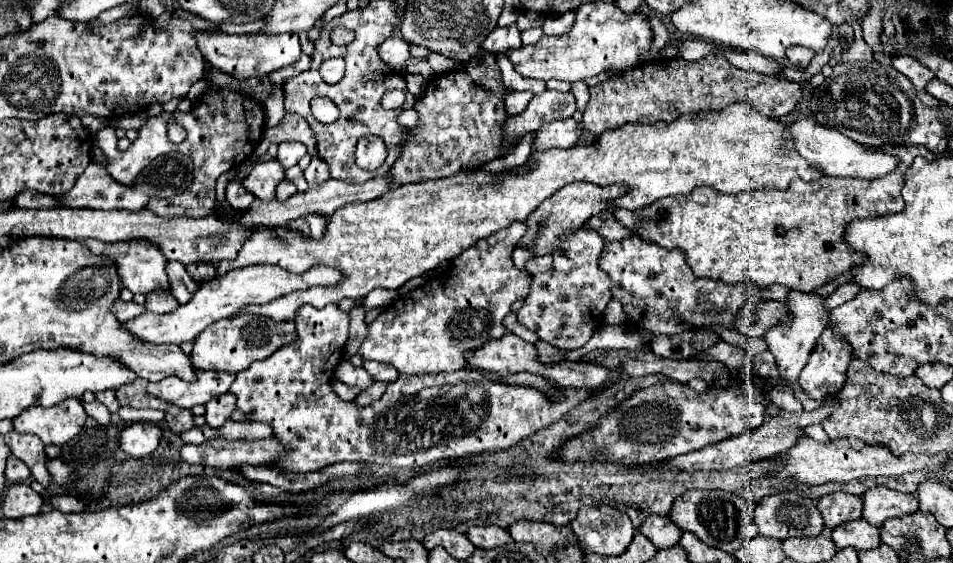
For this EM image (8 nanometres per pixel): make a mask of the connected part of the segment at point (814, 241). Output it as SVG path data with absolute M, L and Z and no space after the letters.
M882 146L886 154L900 158L900 166L878 180L858 180L858 178L820 178L816 184L794 180L786 190L754 190L742 194L720 194L714 188L694 188L688 196L670 196L656 200L640 210L616 208L614 216L630 230L632 236L640 236L646 242L654 242L666 250L682 250L688 266L696 276L720 280L726 284L784 284L800 292L812 292L824 286L834 276L850 270L860 262L856 252L844 244L844 228L854 218L876 218L884 214L894 214L904 208L900 188L904 184L904 170L916 156L934 160L936 156L920 146Z

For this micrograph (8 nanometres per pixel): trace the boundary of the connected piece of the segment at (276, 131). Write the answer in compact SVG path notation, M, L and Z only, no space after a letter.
M284 114L284 120L274 126L274 128L266 128L262 134L262 140L256 146L256 156L264 156L270 144L280 144L280 142L302 142L308 148L310 156L316 156L316 140L314 140L314 132L308 126L308 122L302 116Z

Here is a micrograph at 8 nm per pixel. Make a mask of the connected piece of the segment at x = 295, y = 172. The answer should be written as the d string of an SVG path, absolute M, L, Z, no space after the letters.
M300 166L288 168L288 170L286 170L286 178L298 186L298 192L304 192L304 188L308 188L306 178L304 178L304 172L300 170Z

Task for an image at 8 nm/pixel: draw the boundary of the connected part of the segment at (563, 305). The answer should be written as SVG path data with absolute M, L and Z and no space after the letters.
M578 228L564 234L560 242L560 248L552 254L554 268L534 276L530 296L518 312L518 322L536 332L540 340L556 348L576 350L584 346L600 326L602 312L612 298L610 278L598 268L600 252L604 246L604 240L598 232Z

